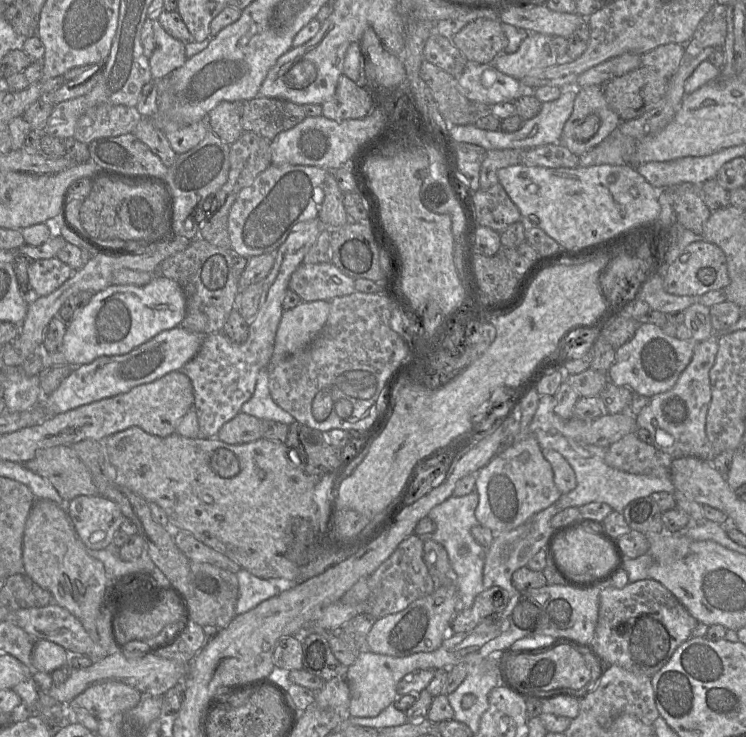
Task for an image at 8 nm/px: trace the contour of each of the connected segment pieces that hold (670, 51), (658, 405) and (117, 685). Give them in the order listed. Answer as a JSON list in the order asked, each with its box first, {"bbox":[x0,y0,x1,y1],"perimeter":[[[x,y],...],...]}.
[{"bbox":[641,43,684,79],"perimeter":[[[669,43],[641,55],[642,66],[657,71],[669,79],[678,69],[684,56],[681,44]]]},{"bbox":[635,331,718,461],"perimeter":[[[714,331],[706,340],[697,343],[689,365],[683,370],[676,384],[668,391],[651,397],[649,403],[635,417],[640,428],[648,430],[655,438],[654,446],[674,459],[694,456],[710,461],[712,445],[706,435],[705,425],[711,402],[709,373],[718,351],[718,335]]]},{"bbox":[68,681,141,719],"perimeter":[[[107,681],[91,685],[72,699],[68,706],[86,709],[98,719],[105,719],[135,707],[141,697],[139,690],[126,683]]]}]

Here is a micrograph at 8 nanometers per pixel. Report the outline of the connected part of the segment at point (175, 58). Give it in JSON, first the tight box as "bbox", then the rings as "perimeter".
{"bbox":[149,19,185,80],"perimeter":[[[158,19],[153,20],[153,31],[156,47],[149,58],[152,77],[155,80],[170,75],[185,64],[185,43],[168,34]]]}

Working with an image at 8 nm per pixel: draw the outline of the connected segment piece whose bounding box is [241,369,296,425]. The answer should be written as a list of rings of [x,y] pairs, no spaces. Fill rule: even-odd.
[[[262,369],[257,377],[252,397],[243,404],[241,412],[253,415],[261,420],[275,420],[291,425],[296,419],[282,409],[272,398],[269,389],[269,370]]]

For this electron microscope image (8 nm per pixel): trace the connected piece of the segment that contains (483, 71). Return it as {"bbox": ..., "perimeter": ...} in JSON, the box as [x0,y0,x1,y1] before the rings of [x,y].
{"bbox":[457,62,534,105],"perimeter":[[[468,62],[457,78],[462,94],[470,101],[482,105],[513,102],[522,96],[534,95],[533,88],[503,74],[492,64]]]}

